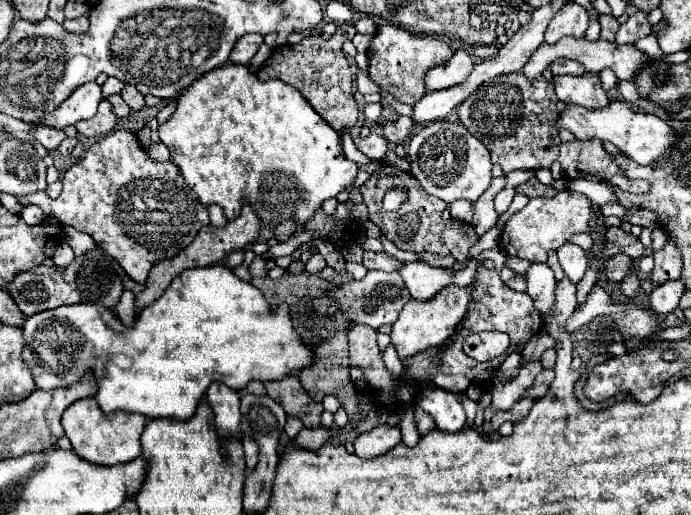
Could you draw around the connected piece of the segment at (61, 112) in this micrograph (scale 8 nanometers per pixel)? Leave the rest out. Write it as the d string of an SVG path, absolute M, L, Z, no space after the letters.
M87 82L79 86L55 112L51 112L49 116L43 116L39 124L53 126L53 128L65 128L79 120L89 120L95 116L101 100L103 100L101 86L95 82Z

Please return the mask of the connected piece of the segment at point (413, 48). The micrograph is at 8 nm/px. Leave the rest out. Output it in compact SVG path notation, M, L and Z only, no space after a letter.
M381 24L377 28L377 34L373 36L373 42L367 50L369 56L369 76L375 80L381 88L389 90L399 102L405 104L417 104L425 94L423 76L429 68L439 66L451 58L451 46L443 40L437 40L433 36L419 36L411 34L395 24Z

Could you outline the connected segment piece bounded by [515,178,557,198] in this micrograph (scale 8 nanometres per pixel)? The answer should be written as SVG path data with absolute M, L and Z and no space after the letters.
M529 178L525 184L517 186L515 190L525 194L525 196L529 196L529 198L535 198L535 196L555 196L555 192L557 192L553 186L541 184L537 178Z

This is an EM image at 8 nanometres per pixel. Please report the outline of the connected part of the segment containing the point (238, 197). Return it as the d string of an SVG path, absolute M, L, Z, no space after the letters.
M225 64L225 66L219 66L219 68L211 70L211 72L207 72L207 74L201 76L199 80L195 80L195 82L177 98L177 108L175 108L173 116L171 116L167 122L159 124L159 138L161 138L161 142L169 148L169 152L171 152L171 162L179 168L179 172L181 172L181 176L185 178L187 186L199 196L199 200L201 200L203 204L207 204L207 206L209 206L209 204L219 204L219 206L225 210L225 216L227 216L227 218L239 216L241 204L243 204L243 200L247 200L247 202L251 202L257 210L261 210L261 212L257 212L257 214L259 214L259 218L261 218L265 224L283 222L283 220L287 220L287 218L297 218L299 222L305 224L305 222L315 214L315 210L323 204L323 200L335 198L343 188L351 186L351 184L355 182L355 176L357 176L357 170L359 170L357 164L351 162L351 160L343 154L341 136L339 136L327 122L323 122L323 120L319 118L319 114L311 108L311 104L303 98L303 94L301 94L297 88L285 84L283 80L267 80L267 82L261 82L261 80L249 70L249 66L243 66L243 64Z

